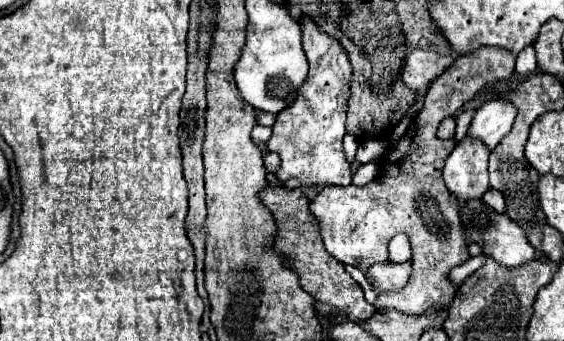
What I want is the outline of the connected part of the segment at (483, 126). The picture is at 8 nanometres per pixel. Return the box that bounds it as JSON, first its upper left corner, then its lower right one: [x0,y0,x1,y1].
[467,100,517,150]

